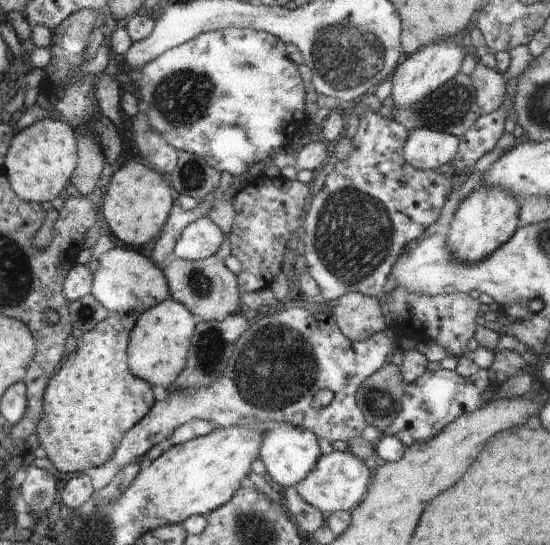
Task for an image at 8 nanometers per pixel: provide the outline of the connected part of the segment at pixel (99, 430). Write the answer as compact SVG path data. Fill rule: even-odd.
M109 312L108 316L98 322L91 331L86 331L80 341L76 342L73 351L70 353L68 360L64 361L64 366L56 373L56 376L48 383L46 398L43 399L43 418L39 420L39 426L36 427L36 436L40 442L39 453L46 456L59 472L66 472L68 474L74 474L76 472L85 472L94 467L99 467L101 464L108 462L116 450L116 446L120 444L120 440L124 440L124 436L134 428L137 422L140 422L144 416L148 414L148 411L155 403L154 392L152 391L151 384L140 380L130 374L127 363L127 344L129 342L130 333L136 324L136 314L120 316L116 312Z

